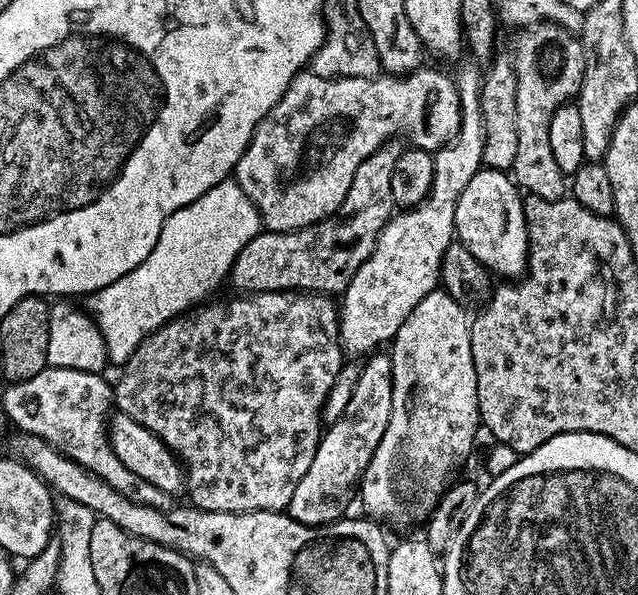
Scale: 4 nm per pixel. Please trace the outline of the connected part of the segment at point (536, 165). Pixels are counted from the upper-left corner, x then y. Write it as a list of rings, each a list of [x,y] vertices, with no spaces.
[[[547,25],[521,28],[516,37],[516,103],[518,113],[518,152],[510,173],[527,196],[558,201],[566,193],[566,175],[554,160],[550,148],[550,119],[558,107],[569,104],[580,91],[584,70],[584,49],[575,32]]]

